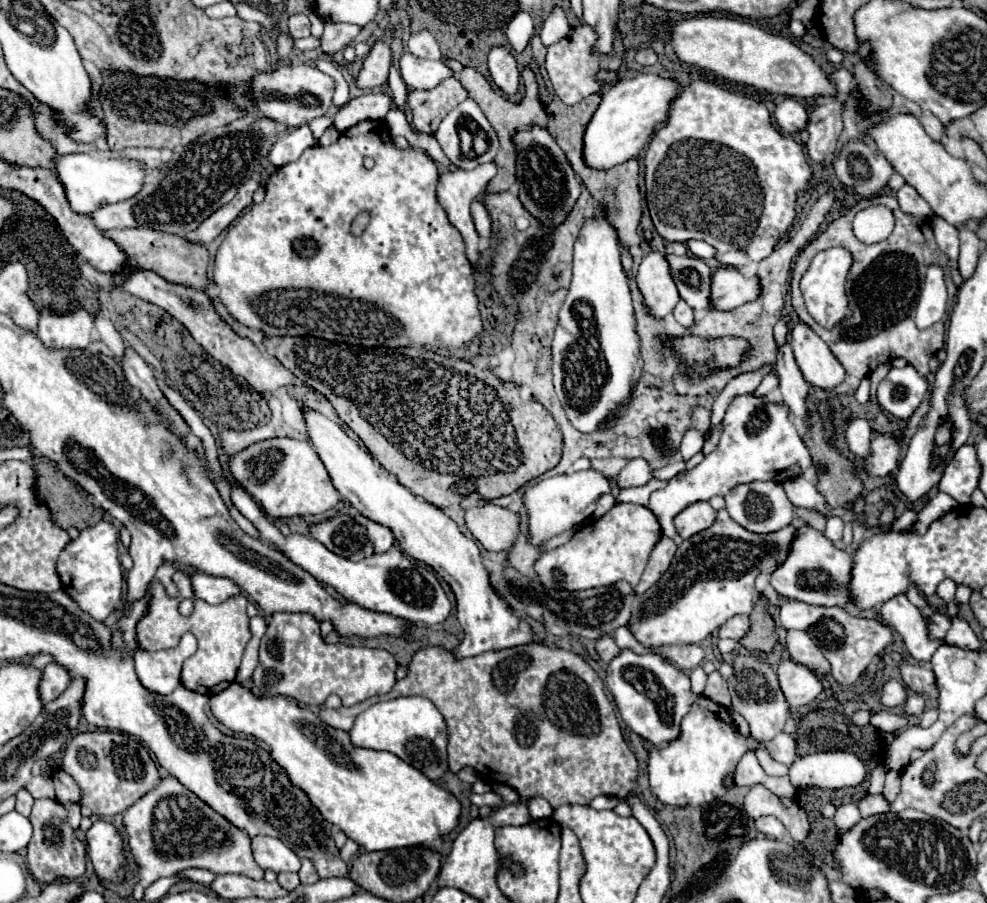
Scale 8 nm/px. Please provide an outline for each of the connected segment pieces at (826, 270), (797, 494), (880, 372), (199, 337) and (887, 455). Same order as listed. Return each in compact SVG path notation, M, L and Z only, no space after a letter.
M828 248L812 260L808 272L804 274L804 278L800 282L800 290L804 294L810 316L824 328L834 328L834 326L842 324L844 320L852 318L852 308L848 304L848 294L844 288L852 262L854 262L852 252L848 252L846 248Z
M798 476L798 478L792 478L792 480L786 480L784 482L784 490L790 498L790 502L794 506L800 506L800 508L812 508L812 510L818 510L822 514L828 514L828 516L843 516L847 510L851 507L846 505L838 508L838 510L830 510L826 508L822 496L816 492L814 488L814 482L812 478L808 476Z
M890 363L881 364L872 372L869 376L870 379L870 402L874 402L874 404L878 404L878 400L876 400L876 388L879 385L880 381L884 379L885 375L888 374L891 366Z
M138 270L138 272L132 272L132 276L128 278L128 282L122 284L124 290L128 290L130 294L142 298L142 300L148 300L156 306L160 306L162 310L166 310L168 314L172 314L178 322L182 322L188 332L192 334L192 338L214 358L218 360L220 364L228 366L234 374L242 376L254 390L258 392L270 392L270 390L276 390L280 386L286 386L290 396L296 398L298 402L304 402L304 396L306 396L306 388L298 388L292 384L292 374L286 372L276 358L272 356L264 356L250 340L246 338L240 338L238 334L232 332L232 328L222 322L218 318L218 314L214 312L212 308L212 302L206 298L204 292L200 290L192 290L188 286L180 286L180 284L168 284L164 278L156 276L156 272L146 272L146 270Z
M880 434L870 442L870 456L862 458L862 470L870 476L886 476L898 468L900 444L890 434Z

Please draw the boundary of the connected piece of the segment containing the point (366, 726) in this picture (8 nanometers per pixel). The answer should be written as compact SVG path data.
M406 696L378 702L364 710L350 730L354 746L386 750L420 770L430 780L442 780L448 774L448 726L440 710L424 696Z

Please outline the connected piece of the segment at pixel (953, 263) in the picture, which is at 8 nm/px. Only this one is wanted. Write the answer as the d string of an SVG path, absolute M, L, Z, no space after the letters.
M934 216L932 218L932 230L934 230L934 236L936 236L936 242L940 246L940 250L948 256L948 268L950 268L950 278L956 286L960 286L964 282L962 276L958 276L958 252L960 252L960 242L958 242L958 230L956 226L948 224L944 218L940 216Z

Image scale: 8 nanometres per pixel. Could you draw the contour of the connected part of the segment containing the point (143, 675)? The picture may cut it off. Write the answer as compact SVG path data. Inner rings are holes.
M193 634L183 635L179 644L170 650L150 652L138 648L134 662L142 686L158 694L170 694L181 684L180 674L184 660L196 650L197 640Z

